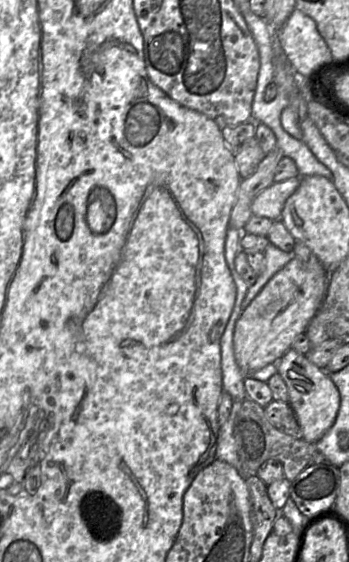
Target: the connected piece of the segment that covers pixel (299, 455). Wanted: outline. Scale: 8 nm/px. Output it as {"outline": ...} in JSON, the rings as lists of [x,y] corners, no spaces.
{"outline":[[[250,398],[242,401],[234,426],[234,439],[241,463],[242,472],[237,471],[244,479],[257,475],[258,469],[269,459],[279,460],[287,480],[292,482],[309,465],[315,452],[315,444],[296,439],[276,429],[266,418],[264,407]]]}

